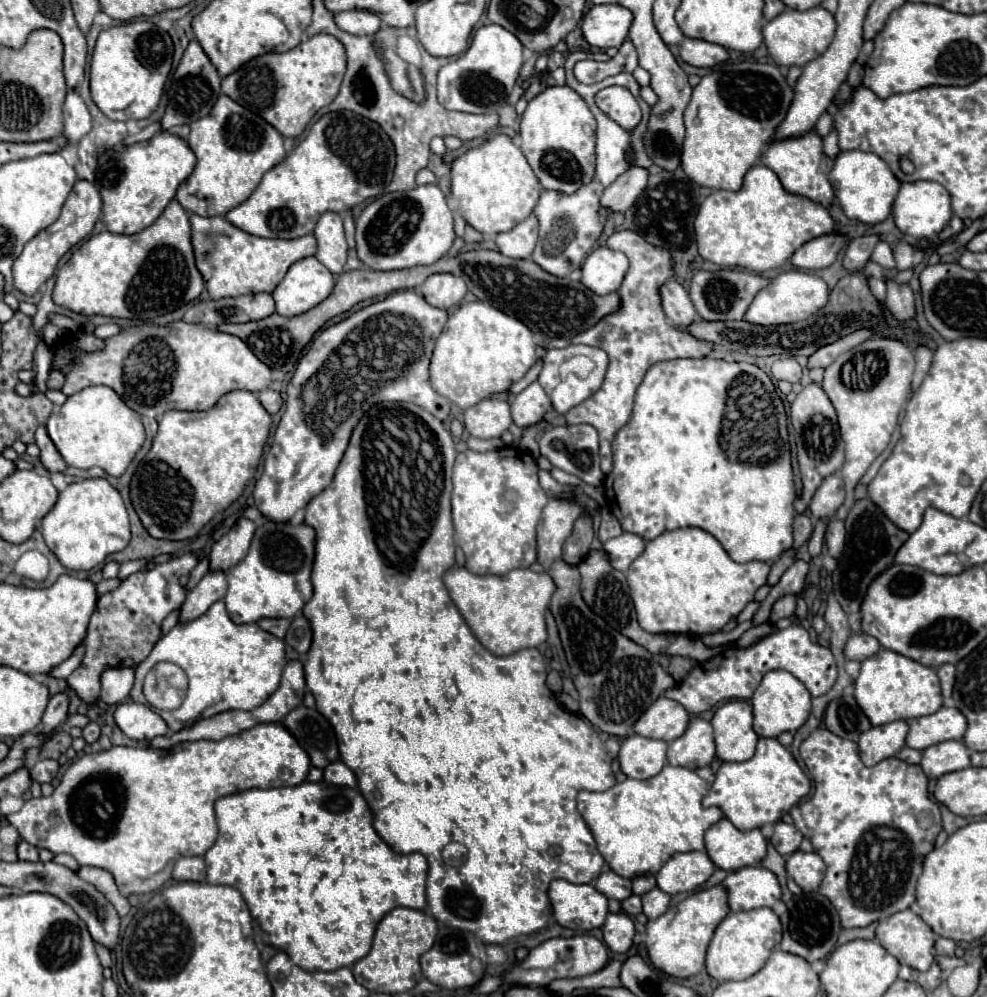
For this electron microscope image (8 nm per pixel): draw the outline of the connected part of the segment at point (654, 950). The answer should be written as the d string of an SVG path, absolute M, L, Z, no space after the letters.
M715 885L707 891L689 895L687 899L677 903L675 913L671 909L661 917L649 921L645 947L651 965L675 979L687 979L697 975L705 965L705 951L713 937L713 931L727 913L729 907L725 905L725 889L721 889L721 885Z

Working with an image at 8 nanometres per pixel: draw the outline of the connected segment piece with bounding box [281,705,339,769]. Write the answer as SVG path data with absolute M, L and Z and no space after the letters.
M299 705L281 721L281 725L305 749L305 753L311 757L313 767L323 769L325 765L339 759L333 727L317 709L307 709L305 705Z

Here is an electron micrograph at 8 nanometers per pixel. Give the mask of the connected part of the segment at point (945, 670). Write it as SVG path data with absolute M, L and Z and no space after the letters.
M941 665L935 669L937 671L937 677L941 681L941 691L943 691L943 697L949 701L951 699L951 691L953 691L953 683L955 683L955 665Z

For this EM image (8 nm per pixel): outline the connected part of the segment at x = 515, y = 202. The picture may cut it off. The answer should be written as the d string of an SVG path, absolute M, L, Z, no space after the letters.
M495 135L457 157L451 165L451 195L457 213L479 233L503 233L525 221L539 201L541 183L529 167L523 151L507 135Z

